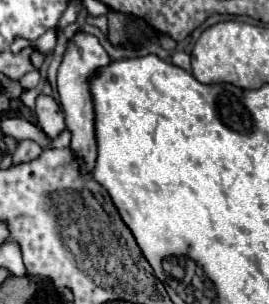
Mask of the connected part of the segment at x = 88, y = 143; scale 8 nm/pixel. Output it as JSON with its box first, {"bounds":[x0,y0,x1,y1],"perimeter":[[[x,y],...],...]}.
{"bounds":[57,33,111,171],"perimeter":[[[81,33],[75,35],[75,39],[69,43],[67,53],[63,57],[63,63],[57,73],[57,89],[65,113],[65,125],[71,131],[71,149],[85,161],[85,171],[91,171],[95,167],[97,159],[97,139],[95,139],[95,103],[91,99],[91,75],[99,71],[99,67],[107,67],[111,63],[105,49],[99,45],[97,37]]]}

